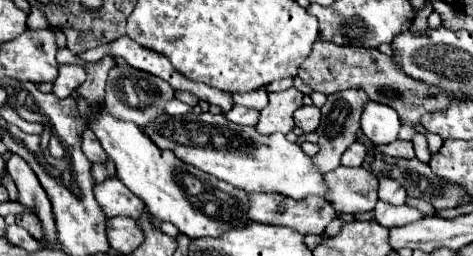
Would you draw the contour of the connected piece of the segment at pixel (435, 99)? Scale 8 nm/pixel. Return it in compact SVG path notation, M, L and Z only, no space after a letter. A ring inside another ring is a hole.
M316 40L310 56L302 62L298 72L300 72L298 76L302 78L306 86L326 96L344 92L350 88L360 88L368 94L372 102L392 106L402 120L400 140L410 140L416 134L414 128L420 124L422 116L442 112L448 106L452 106L452 96L444 94L434 84L426 84L416 78L410 78L392 56L386 56L380 50L368 50L368 48L357 46L336 46L332 42Z

